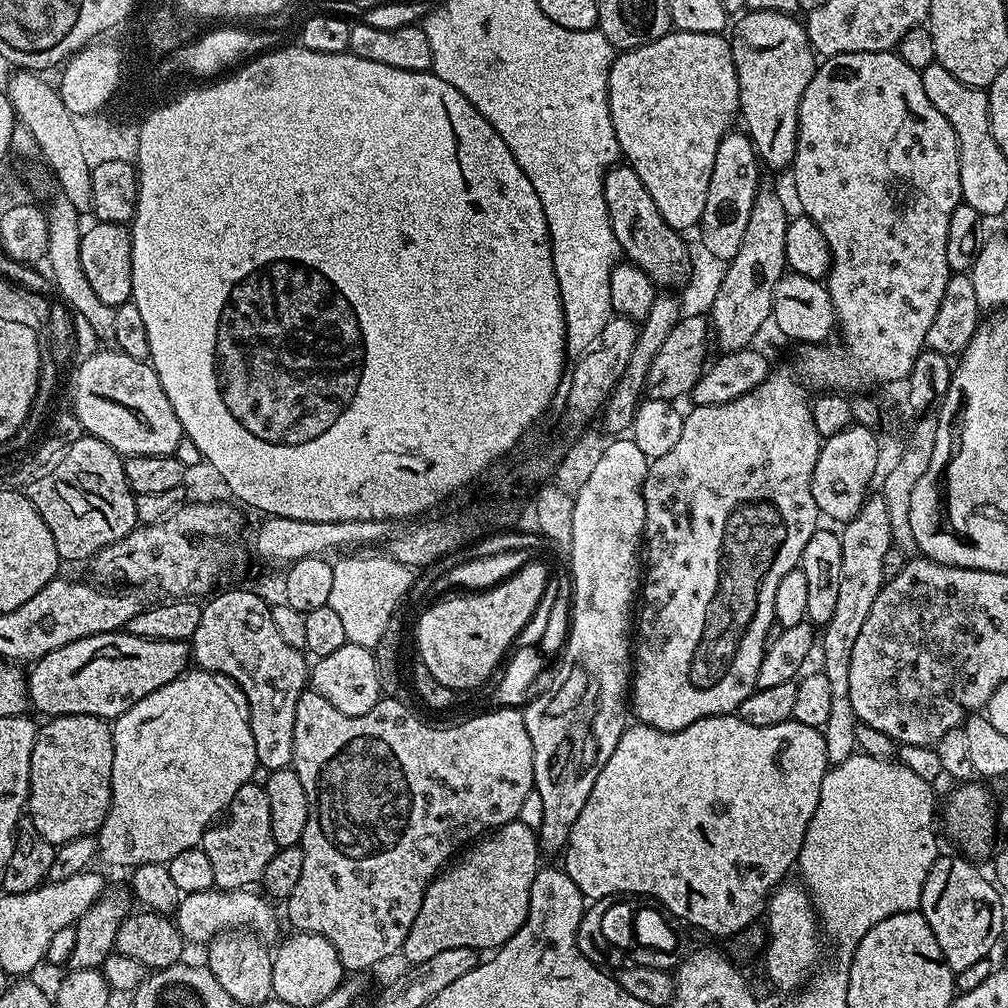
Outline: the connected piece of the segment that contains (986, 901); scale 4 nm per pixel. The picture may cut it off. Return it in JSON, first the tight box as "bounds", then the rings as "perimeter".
{"bounds":[918,855,1004,973],"perimeter":[[[937,855],[934,866],[926,874],[918,911],[930,922],[930,930],[938,938],[938,946],[953,973],[966,969],[993,955],[992,947],[1004,928],[1004,904],[1001,893],[987,875],[975,868],[963,855]]]}

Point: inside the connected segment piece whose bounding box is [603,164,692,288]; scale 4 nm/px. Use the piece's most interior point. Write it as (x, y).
(645, 238)

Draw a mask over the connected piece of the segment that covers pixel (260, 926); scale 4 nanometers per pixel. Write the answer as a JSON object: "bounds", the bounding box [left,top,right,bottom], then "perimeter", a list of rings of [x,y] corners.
{"bounds":[174,890,276,946],"perimeter":[[[213,890],[210,892],[190,892],[181,895],[180,905],[174,913],[177,930],[185,941],[201,946],[207,945],[221,932],[247,930],[261,938],[269,938],[276,932],[276,912],[273,901],[256,890]]]}

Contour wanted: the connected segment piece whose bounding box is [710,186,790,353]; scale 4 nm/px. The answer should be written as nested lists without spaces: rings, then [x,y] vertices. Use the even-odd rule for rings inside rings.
[[[768,186],[761,187],[756,193],[754,210],[750,210],[750,223],[746,225],[746,234],[742,234],[742,246],[738,246],[738,254],[727,261],[725,281],[714,298],[710,311],[710,328],[714,333],[714,344],[720,347],[721,353],[737,352],[749,347],[752,339],[759,334],[772,319],[772,303],[774,302],[774,286],[786,274],[786,226],[790,219],[790,212],[784,209],[780,196],[771,192]]]

